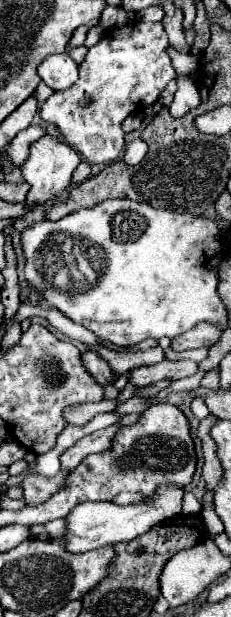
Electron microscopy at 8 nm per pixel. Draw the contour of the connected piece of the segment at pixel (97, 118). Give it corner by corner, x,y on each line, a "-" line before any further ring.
128,23
118,29
110,29
104,33
104,37
88,49
86,61
80,65
80,79
68,87
66,91
52,93
42,105
40,105
40,117
46,123
52,123
60,129
64,135
64,141
76,149
88,163
112,163
118,159
118,155
124,151
124,131
122,121
128,115
134,115
140,109
150,107
156,103
158,95
168,83
176,78
171,59
166,53
166,31
162,23

